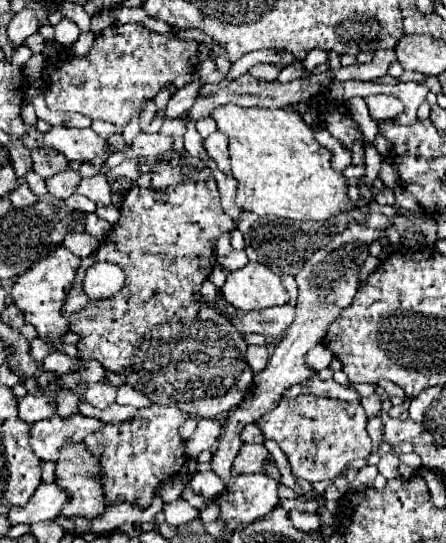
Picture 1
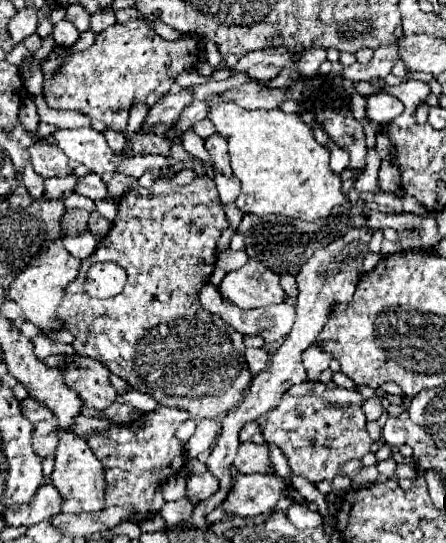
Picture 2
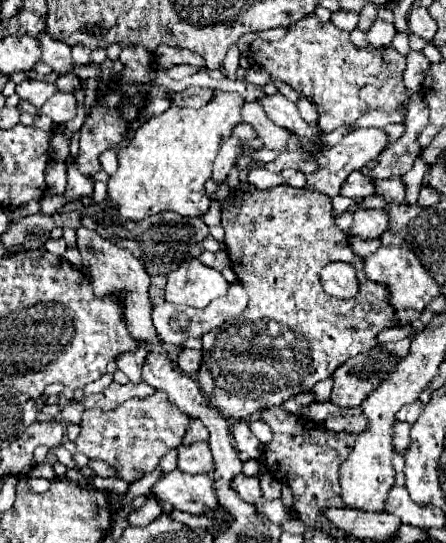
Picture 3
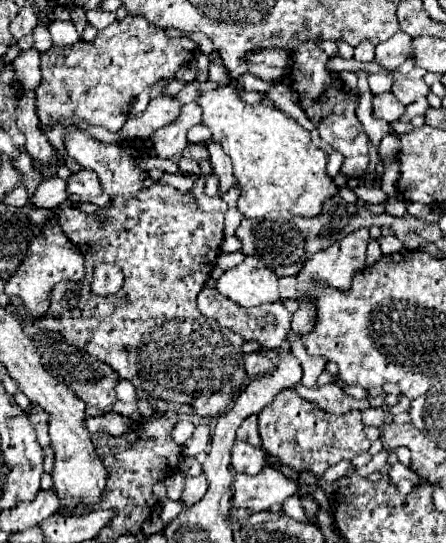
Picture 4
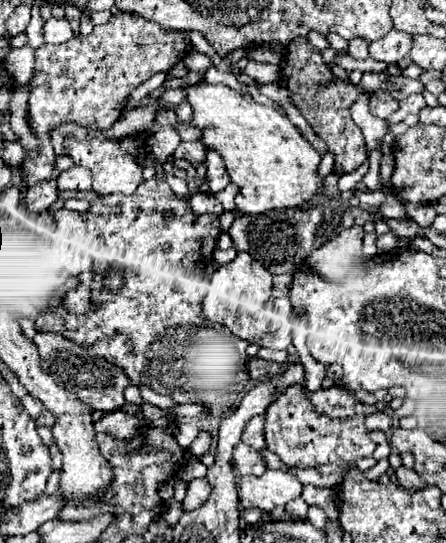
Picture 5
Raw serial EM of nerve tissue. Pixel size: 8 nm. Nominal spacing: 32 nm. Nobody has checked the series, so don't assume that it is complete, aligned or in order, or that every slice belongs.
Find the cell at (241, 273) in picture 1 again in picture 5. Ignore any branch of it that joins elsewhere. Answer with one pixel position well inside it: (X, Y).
(245, 281)

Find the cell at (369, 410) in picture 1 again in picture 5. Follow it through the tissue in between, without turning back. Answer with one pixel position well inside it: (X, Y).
(384, 422)

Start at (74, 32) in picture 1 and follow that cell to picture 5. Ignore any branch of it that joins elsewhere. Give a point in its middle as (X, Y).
(55, 31)

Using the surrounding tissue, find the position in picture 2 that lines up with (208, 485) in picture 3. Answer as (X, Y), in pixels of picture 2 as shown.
(237, 485)

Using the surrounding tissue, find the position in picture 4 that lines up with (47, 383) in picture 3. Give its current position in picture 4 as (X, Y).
(398, 383)

